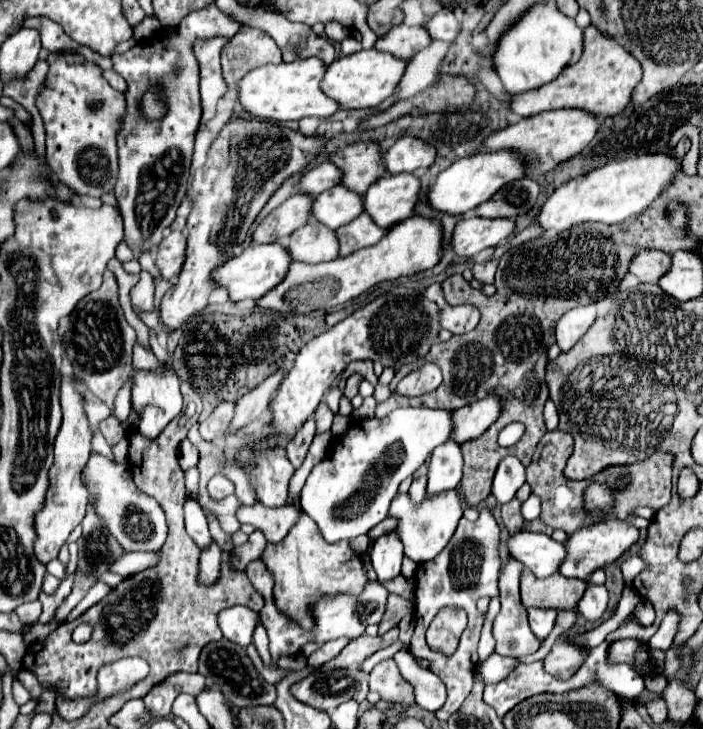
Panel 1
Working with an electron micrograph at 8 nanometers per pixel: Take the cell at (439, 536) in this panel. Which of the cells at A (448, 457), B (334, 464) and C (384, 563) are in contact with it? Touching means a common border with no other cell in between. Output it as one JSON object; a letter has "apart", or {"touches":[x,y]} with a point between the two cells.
{"A":{"touches":[441,493]},"B":{"touches":[390,503]},"C":{"touches":[400,540]}}

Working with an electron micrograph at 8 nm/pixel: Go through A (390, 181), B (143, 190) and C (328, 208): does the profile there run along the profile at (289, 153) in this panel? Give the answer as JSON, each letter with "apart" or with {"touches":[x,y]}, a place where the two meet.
{"A":"apart","B":{"touches":[189,183]},"C":"apart"}

